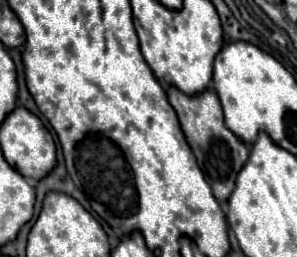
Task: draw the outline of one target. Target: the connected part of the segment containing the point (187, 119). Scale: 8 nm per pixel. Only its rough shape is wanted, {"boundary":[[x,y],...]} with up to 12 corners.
{"boundary":[[168,90],[184,136],[224,204],[248,146],[224,124],[214,90]]}

